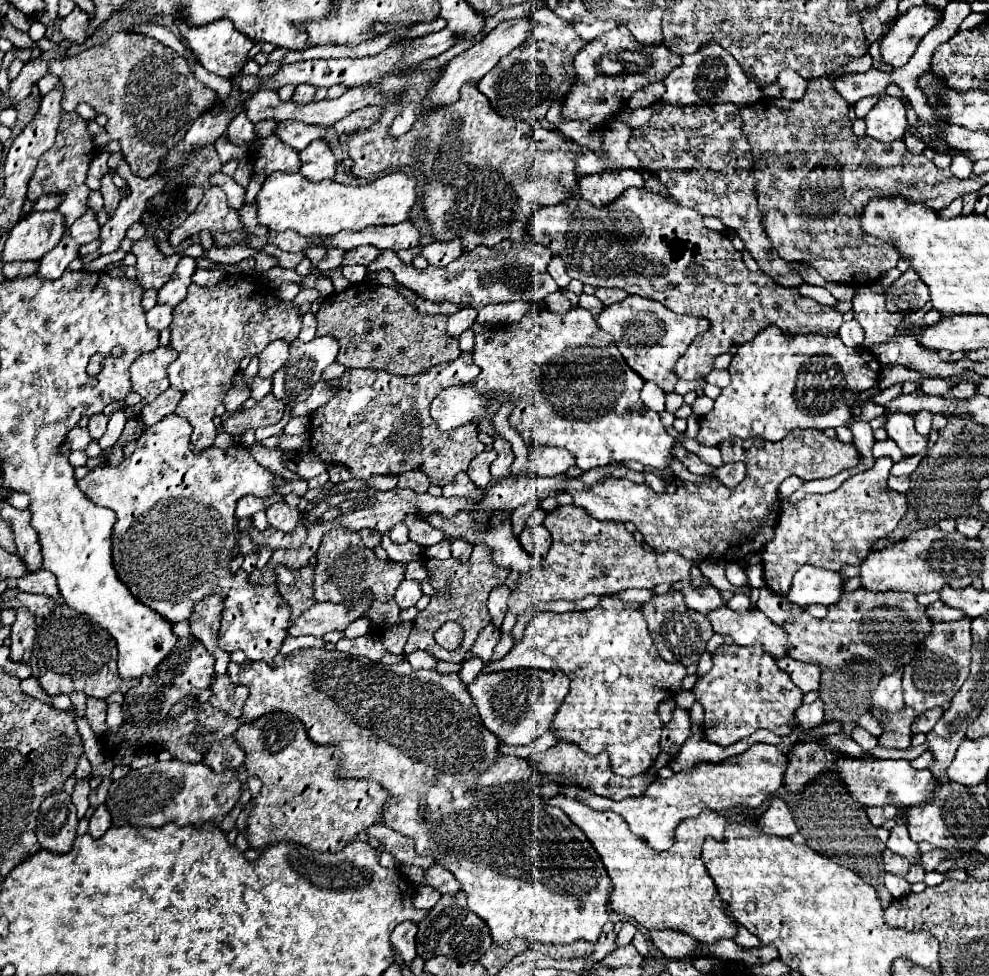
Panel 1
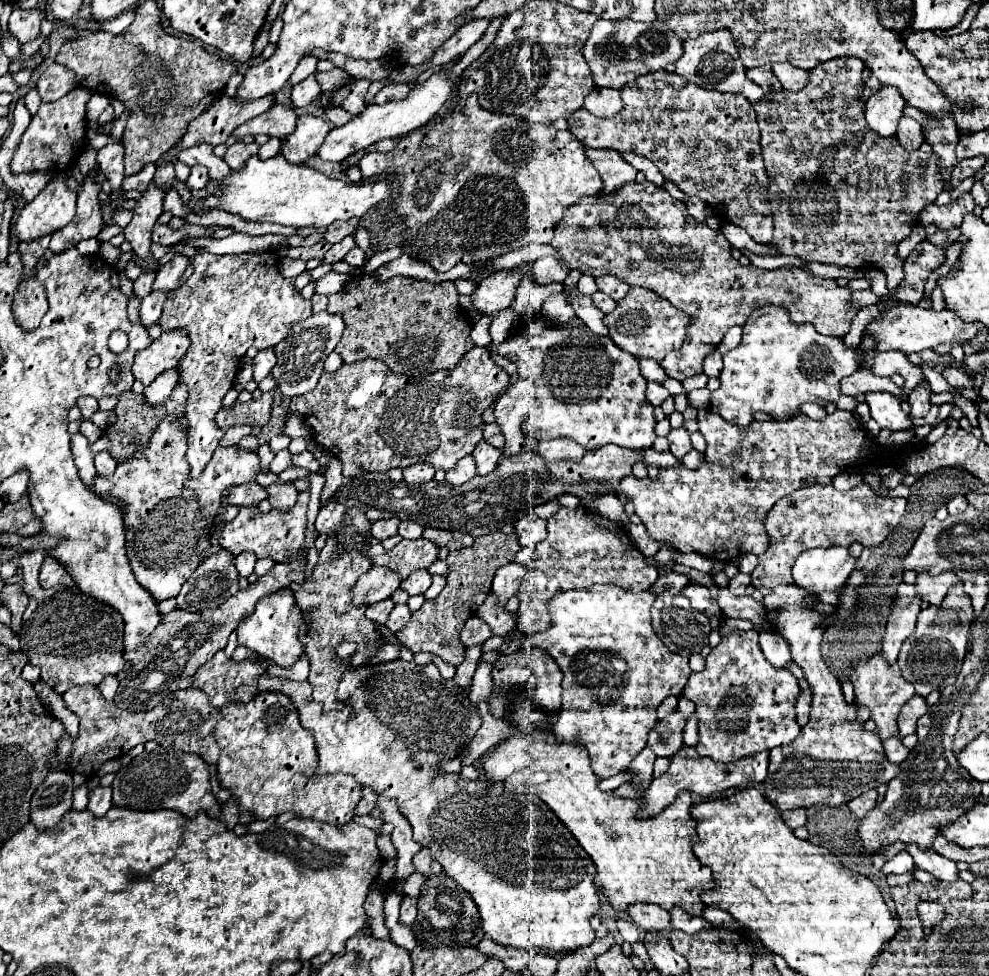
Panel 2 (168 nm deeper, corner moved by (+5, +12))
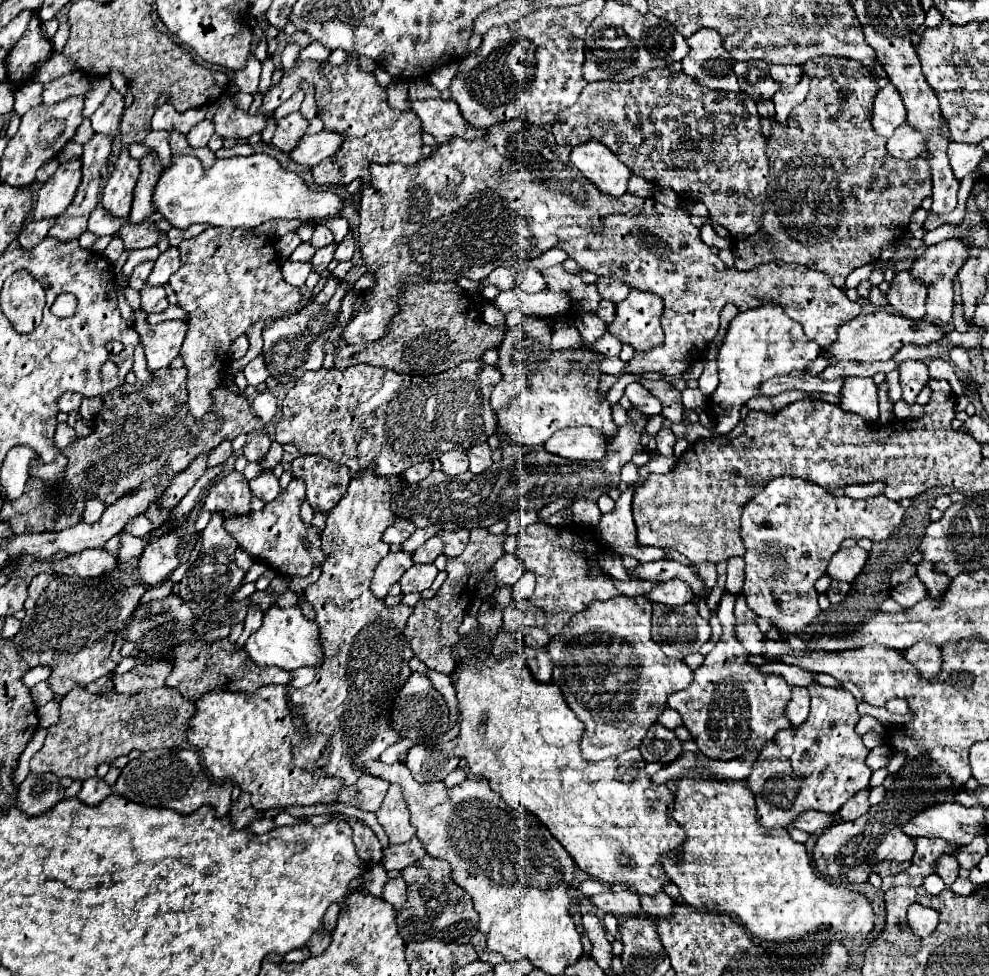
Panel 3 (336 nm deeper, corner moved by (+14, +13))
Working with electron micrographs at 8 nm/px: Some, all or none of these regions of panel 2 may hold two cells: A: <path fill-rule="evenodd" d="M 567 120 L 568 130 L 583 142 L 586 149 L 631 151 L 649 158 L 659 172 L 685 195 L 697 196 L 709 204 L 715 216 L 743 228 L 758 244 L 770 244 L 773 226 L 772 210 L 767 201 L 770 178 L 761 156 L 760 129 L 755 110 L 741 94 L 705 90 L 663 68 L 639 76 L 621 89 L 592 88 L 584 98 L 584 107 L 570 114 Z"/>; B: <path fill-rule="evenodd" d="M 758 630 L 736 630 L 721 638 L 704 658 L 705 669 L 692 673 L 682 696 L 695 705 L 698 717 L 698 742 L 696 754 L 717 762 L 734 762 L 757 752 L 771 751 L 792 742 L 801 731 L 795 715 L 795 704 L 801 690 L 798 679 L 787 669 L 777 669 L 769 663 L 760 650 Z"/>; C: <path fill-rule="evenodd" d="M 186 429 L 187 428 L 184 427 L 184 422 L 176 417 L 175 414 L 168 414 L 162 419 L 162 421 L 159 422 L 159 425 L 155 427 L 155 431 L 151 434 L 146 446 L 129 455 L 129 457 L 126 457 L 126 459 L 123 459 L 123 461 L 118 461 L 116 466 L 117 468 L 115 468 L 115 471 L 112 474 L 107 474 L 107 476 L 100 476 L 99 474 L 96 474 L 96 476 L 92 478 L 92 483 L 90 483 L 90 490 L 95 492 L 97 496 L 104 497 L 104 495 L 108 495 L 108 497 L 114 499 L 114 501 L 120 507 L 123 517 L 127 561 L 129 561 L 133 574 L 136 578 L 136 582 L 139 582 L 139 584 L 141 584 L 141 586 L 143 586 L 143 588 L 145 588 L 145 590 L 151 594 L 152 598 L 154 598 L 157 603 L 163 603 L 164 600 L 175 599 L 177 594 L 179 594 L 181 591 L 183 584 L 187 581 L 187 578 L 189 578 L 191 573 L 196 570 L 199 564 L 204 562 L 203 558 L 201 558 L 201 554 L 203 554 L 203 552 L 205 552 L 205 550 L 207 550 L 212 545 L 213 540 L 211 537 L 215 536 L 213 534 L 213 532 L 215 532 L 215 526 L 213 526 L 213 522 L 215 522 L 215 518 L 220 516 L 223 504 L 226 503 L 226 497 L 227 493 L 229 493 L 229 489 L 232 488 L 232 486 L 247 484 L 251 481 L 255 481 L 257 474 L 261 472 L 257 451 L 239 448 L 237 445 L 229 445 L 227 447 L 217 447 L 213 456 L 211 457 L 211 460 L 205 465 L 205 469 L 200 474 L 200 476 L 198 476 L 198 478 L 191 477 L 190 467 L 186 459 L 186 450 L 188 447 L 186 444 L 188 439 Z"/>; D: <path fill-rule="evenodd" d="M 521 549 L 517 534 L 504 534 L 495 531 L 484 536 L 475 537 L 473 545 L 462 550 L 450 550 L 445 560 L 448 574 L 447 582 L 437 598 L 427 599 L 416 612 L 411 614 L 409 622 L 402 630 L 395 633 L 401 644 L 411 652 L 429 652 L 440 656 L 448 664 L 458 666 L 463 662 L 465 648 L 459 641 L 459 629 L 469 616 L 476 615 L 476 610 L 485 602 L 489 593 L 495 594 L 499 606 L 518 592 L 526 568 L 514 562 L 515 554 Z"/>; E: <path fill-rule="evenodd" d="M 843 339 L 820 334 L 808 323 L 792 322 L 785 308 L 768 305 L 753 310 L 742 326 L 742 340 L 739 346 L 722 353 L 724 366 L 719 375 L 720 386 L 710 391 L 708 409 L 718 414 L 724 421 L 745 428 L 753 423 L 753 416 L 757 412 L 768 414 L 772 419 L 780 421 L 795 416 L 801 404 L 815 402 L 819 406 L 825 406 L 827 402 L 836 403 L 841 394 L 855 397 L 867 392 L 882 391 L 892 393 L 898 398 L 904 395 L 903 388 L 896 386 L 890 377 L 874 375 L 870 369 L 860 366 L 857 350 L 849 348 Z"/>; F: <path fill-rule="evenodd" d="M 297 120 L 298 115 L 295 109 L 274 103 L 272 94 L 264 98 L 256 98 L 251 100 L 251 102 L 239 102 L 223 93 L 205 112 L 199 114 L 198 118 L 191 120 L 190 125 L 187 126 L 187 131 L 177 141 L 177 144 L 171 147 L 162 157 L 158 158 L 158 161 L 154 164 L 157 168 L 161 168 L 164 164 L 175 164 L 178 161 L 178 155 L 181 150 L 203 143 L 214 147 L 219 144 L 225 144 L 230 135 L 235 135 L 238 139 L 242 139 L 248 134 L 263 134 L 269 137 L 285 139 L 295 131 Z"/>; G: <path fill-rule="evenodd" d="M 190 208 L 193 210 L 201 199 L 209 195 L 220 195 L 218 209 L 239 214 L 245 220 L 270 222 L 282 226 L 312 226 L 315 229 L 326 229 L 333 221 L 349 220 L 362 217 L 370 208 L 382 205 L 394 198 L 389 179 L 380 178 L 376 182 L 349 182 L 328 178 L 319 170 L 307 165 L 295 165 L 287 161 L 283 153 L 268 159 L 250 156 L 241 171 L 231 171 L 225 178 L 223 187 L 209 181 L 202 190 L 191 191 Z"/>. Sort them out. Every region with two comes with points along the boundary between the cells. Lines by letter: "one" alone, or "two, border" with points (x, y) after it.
A: two, border (620, 89), (623, 107), (611, 117), (597, 117), (584, 107)
B: one
C: one
D: two, border (513, 562), (505, 563), (495, 572), (491, 580), (490, 592)
E: two, border (862, 367), (853, 374), (847, 375), (840, 382), (840, 391), (842, 393)
F: two, border (274, 104), (262, 113), (241, 123), (232, 132), (233, 134)
G: one

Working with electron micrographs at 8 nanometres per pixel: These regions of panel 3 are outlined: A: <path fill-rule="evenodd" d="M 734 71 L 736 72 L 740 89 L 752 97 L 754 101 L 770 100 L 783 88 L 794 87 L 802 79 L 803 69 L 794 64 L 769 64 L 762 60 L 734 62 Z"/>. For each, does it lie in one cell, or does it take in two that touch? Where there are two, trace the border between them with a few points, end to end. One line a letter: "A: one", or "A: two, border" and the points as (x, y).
A: two, border (770, 64), (769, 74), (783, 87)

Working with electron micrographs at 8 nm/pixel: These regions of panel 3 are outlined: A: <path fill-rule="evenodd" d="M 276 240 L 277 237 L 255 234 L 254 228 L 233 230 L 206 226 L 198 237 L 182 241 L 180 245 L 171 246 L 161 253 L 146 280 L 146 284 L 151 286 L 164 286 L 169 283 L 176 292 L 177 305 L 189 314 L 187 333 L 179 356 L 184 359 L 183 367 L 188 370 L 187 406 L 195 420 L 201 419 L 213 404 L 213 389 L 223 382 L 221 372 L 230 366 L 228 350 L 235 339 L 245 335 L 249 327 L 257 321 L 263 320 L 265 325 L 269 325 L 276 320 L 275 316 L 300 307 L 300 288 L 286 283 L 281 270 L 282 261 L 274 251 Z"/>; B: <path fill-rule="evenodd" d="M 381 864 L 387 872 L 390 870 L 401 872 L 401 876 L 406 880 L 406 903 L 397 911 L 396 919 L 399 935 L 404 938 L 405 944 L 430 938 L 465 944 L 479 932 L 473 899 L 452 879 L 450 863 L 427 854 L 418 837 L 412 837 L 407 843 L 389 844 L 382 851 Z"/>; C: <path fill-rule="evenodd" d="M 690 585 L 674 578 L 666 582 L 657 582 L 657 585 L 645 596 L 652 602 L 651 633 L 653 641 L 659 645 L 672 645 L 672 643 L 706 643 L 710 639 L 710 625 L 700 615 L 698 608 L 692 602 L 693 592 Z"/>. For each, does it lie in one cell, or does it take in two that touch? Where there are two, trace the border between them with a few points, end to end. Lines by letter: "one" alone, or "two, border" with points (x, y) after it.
A: two, border (177, 246), (176, 248), (180, 254), (180, 265), (169, 277), (169, 282)
B: two, border (426, 854), (405, 866), (401, 871)
C: two, border (691, 602), (680, 605), (664, 604), (662, 602), (652, 603)

